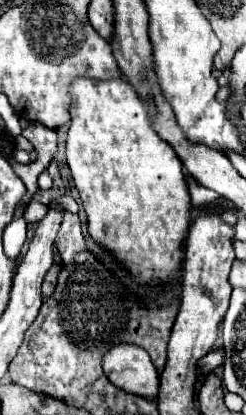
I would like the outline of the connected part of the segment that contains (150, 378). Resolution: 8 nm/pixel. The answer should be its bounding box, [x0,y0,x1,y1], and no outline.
[104,345,160,399]

